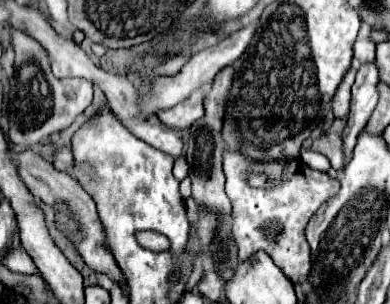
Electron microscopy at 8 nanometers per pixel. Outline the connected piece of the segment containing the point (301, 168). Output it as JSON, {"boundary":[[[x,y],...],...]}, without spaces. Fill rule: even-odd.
{"boundary":[[[239,150],[223,152],[223,168],[227,178],[225,192],[233,204],[233,238],[239,248],[239,260],[249,260],[255,252],[265,250],[291,282],[305,280],[311,270],[305,226],[319,206],[339,192],[339,180],[329,178],[325,172],[311,170],[301,160],[253,162]],[[247,170],[255,170],[255,174],[271,174],[271,178],[279,178],[279,184],[275,182],[275,186],[267,190],[253,188],[247,182]]]}

